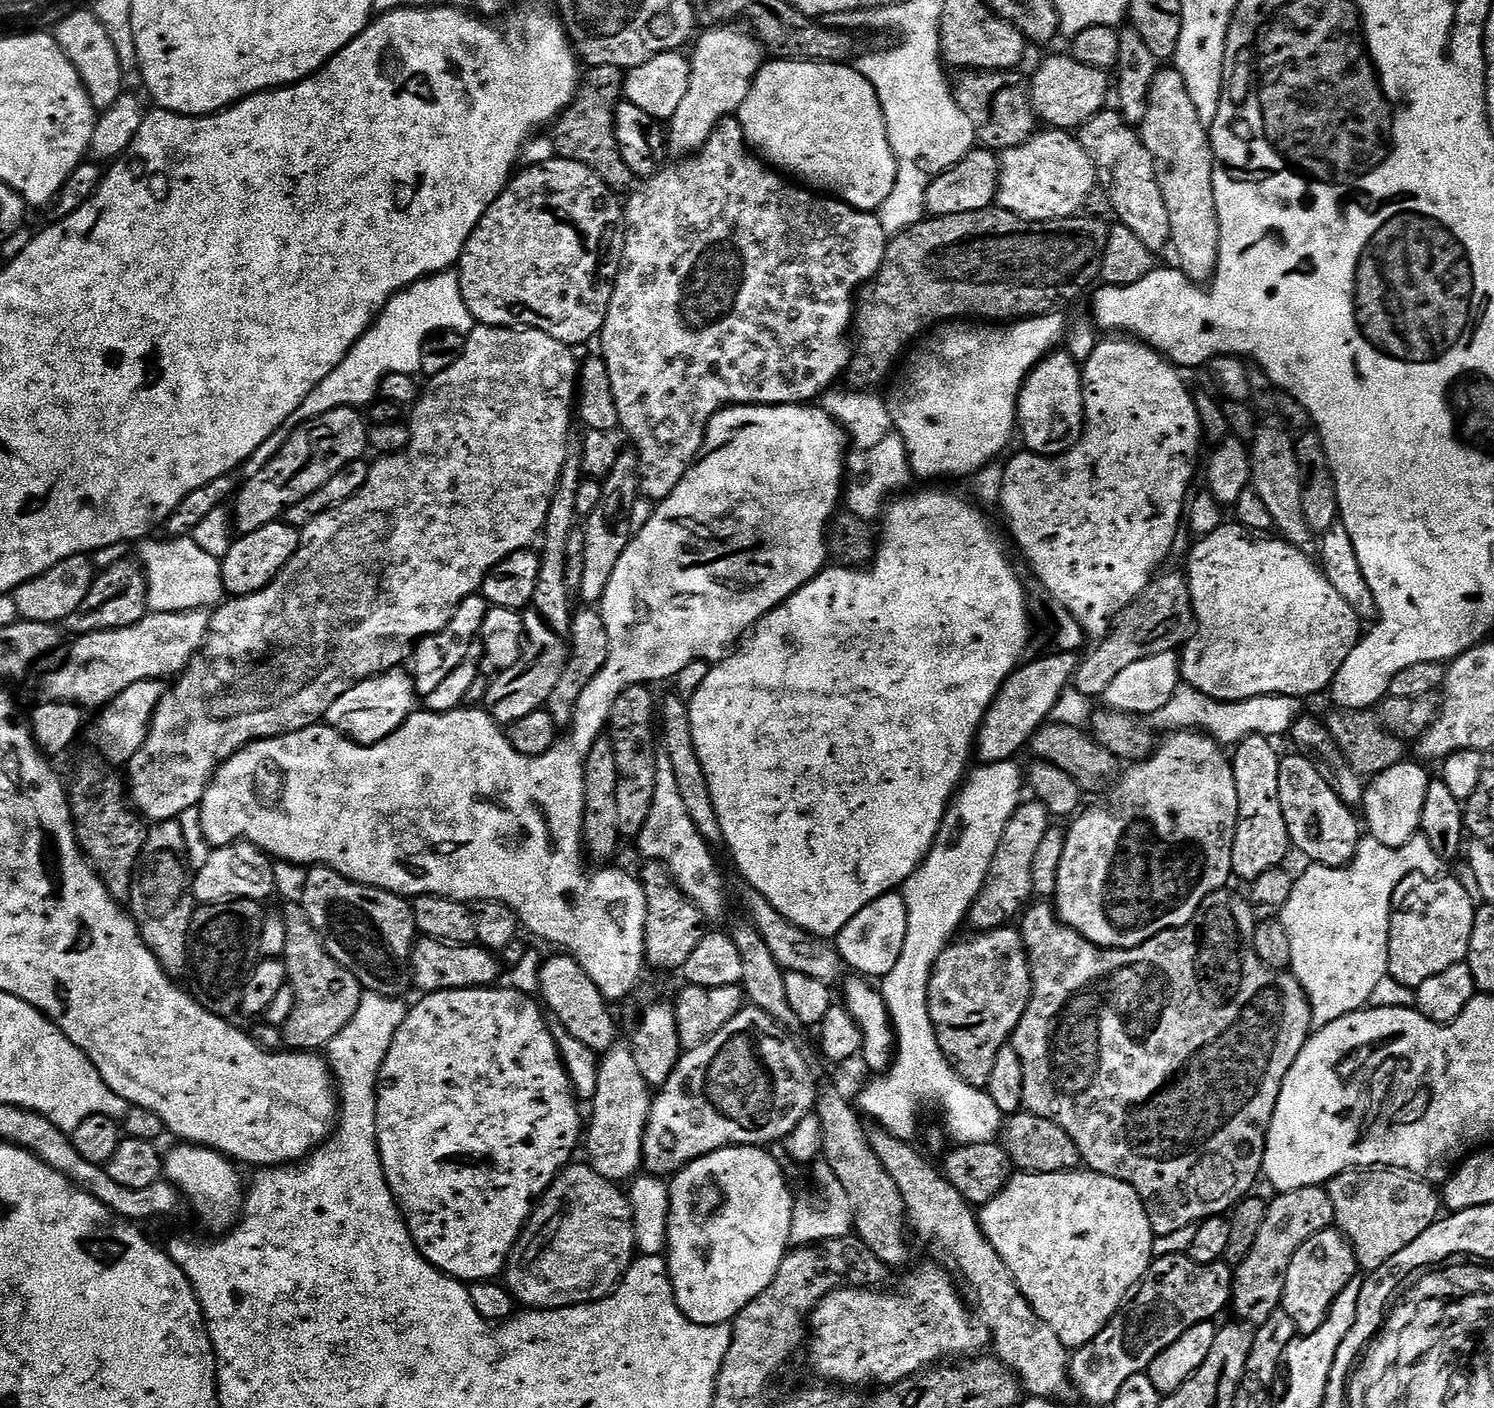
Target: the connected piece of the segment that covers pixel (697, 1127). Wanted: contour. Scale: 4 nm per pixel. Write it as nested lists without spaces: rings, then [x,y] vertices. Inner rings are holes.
[[[746,1006],[710,1042],[687,1049],[652,1101],[644,1135],[643,1171],[671,1178],[690,1162],[723,1148],[773,1146],[787,1140],[800,1122],[813,1115],[818,1095],[816,1076],[796,1040],[793,1033],[787,1032],[762,1009]]]

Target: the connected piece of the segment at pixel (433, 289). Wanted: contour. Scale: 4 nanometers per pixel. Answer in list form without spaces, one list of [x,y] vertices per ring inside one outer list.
[[[455,271],[425,276],[409,288],[403,288],[397,296],[390,298],[388,305],[373,319],[362,338],[358,338],[356,345],[348,351],[346,358],[342,358],[342,362],[338,362],[338,366],[334,366],[334,370],[330,370],[330,374],[326,374],[326,378],[322,378],[322,382],[318,382],[318,386],[314,386],[314,390],[306,394],[302,406],[298,406],[298,410],[294,410],[294,414],[243,462],[240,467],[241,479],[245,481],[254,478],[263,466],[268,465],[281,452],[289,441],[290,434],[306,421],[318,418],[335,408],[367,409],[379,397],[380,383],[387,376],[410,376],[419,373],[422,346],[430,336],[435,336],[438,332],[467,334],[473,327],[474,321],[470,310],[466,310],[460,278]]]

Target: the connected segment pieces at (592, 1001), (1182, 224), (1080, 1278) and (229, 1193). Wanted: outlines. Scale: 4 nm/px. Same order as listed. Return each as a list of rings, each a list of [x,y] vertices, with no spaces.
[[[560,954],[564,956],[552,956],[540,968],[540,996],[543,1007],[549,1013],[553,1012],[554,1020],[561,1023],[574,1038],[588,1046],[590,1050],[597,1054],[609,1052],[610,1049],[617,1047],[616,1040],[616,1020],[612,1017],[609,1001],[602,991],[601,985],[592,981],[592,976],[583,968],[581,961],[571,954]]]
[[[1164,66],[1157,71],[1150,86],[1148,113],[1138,131],[1154,158],[1158,186],[1162,186],[1162,198],[1166,198],[1172,235],[1170,248],[1176,251],[1175,267],[1185,281],[1207,285],[1216,274],[1220,253],[1220,223],[1214,202],[1216,159],[1209,129],[1202,126],[1190,90],[1186,90],[1186,82],[1182,82],[1182,74],[1175,67]]]
[[[1091,1170],[1013,1175],[1008,1185],[979,1209],[978,1223],[990,1246],[994,1246],[1002,1262],[1006,1262],[1034,1314],[1058,1334],[1069,1350],[1086,1346],[1086,1342],[1102,1334],[1110,1318],[1124,1307],[1137,1285],[1147,1277],[1154,1259],[1150,1218],[1134,1186]]]
[[[181,1143],[176,1147],[180,1148],[174,1149],[170,1154],[167,1153],[164,1161],[164,1176],[168,1183],[176,1185],[181,1197],[186,1198],[187,1203],[188,1200],[192,1203],[193,1210],[200,1215],[201,1222],[210,1231],[220,1232],[216,1234],[227,1233],[237,1223],[238,1217],[241,1215],[246,1203],[246,1184],[240,1181],[239,1170],[241,1171],[241,1169],[233,1161],[229,1160],[227,1156],[223,1156],[212,1148],[197,1148],[186,1143]]]

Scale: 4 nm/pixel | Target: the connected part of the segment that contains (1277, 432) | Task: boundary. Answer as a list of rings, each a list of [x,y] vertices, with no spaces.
[[[1261,427],[1250,442],[1252,454],[1250,486],[1256,491],[1258,498],[1262,498],[1263,504],[1270,509],[1270,518],[1274,518],[1275,531],[1295,548],[1308,550],[1311,549],[1311,544],[1313,547],[1314,533],[1306,522],[1306,514],[1302,514],[1302,478],[1298,454],[1293,437],[1283,427],[1281,428]]]

